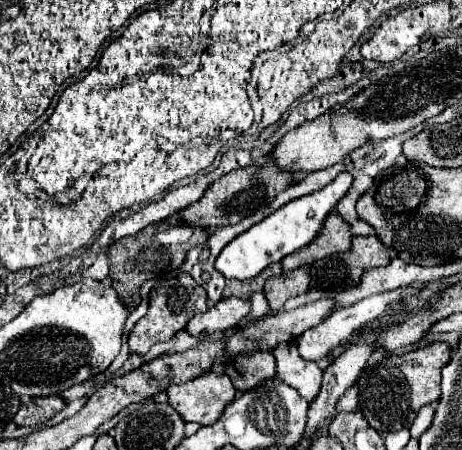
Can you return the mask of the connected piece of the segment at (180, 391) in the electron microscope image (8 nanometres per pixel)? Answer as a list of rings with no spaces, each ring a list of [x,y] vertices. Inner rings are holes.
[[[204,373],[198,379],[168,387],[170,405],[184,421],[212,425],[220,419],[226,405],[234,399],[236,389],[226,373]]]

